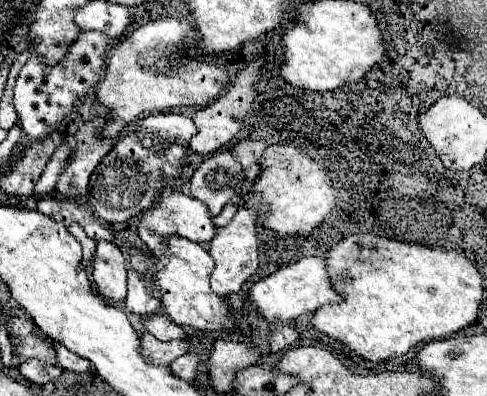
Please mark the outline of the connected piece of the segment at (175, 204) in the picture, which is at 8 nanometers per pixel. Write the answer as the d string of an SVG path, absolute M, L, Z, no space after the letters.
M165 185L161 195L157 197L157 203L153 203L151 209L143 211L139 225L137 225L137 235L145 241L145 245L151 251L155 251L159 255L159 251L163 249L161 247L163 239L167 239L167 235L173 235L173 233L187 237L191 241L197 241L197 243L207 243L215 237L215 225L211 223L211 215L207 211L207 207L199 199L183 195L181 191L175 191L169 185Z

